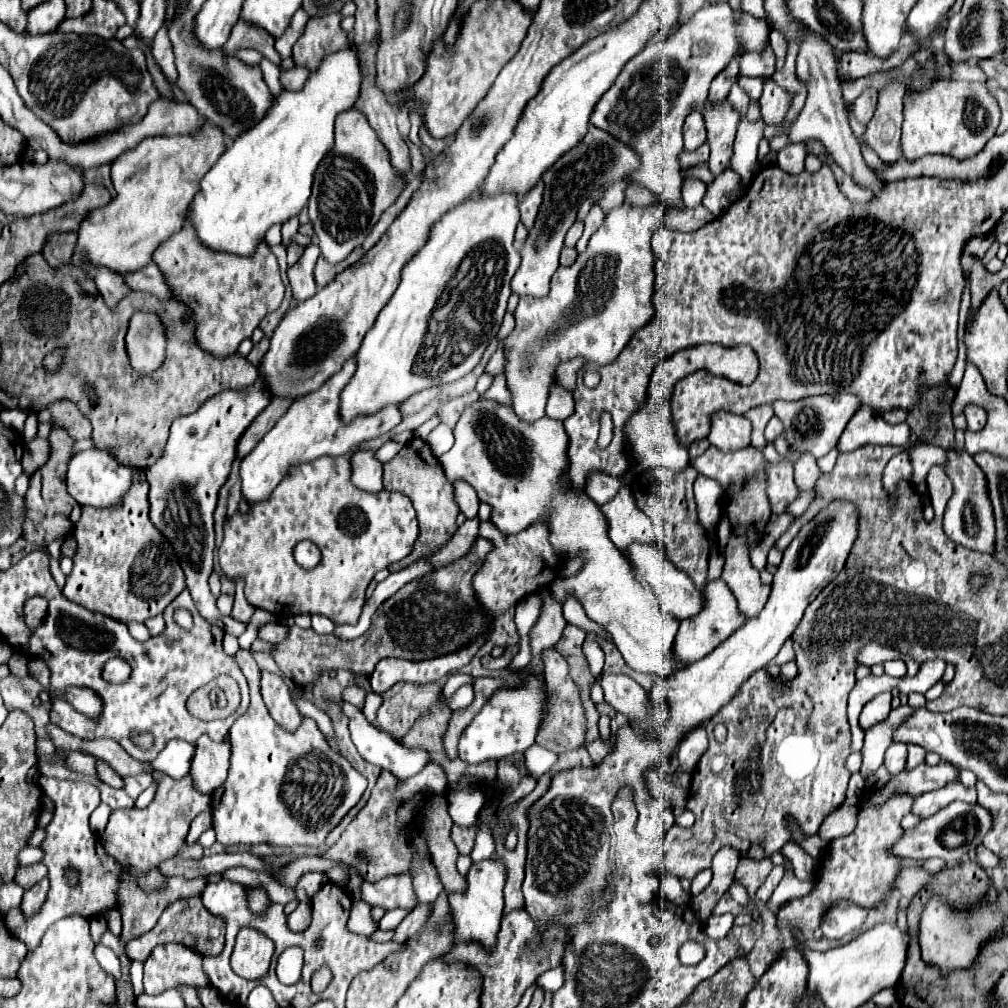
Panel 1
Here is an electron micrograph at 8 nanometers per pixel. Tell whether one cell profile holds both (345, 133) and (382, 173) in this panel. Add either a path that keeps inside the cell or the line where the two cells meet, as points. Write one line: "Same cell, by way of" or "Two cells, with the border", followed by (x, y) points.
Same cell, by way of (367, 150)

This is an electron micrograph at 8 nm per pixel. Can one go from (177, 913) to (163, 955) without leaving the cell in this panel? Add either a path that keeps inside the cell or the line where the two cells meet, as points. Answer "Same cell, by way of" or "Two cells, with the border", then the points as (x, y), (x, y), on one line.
Two cells, with the border (144, 963), (150, 957), (152, 950), (169, 943), (181, 944), (183, 947), (186, 946), (187, 949), (194, 950), (194, 952), (203, 957)

